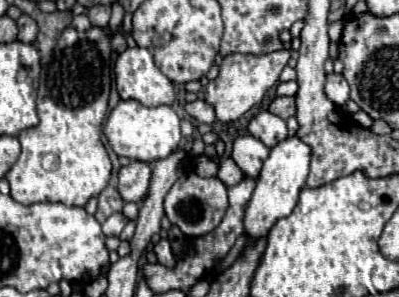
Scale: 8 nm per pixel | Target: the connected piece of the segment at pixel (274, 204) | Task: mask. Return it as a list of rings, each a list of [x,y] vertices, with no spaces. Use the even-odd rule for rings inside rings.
[[[287,136],[277,146],[271,148],[271,154],[263,162],[263,170],[257,178],[257,188],[245,208],[245,234],[249,234],[251,240],[267,236],[269,228],[279,218],[291,214],[309,174],[309,160],[311,160],[311,146],[305,144],[299,136]]]

